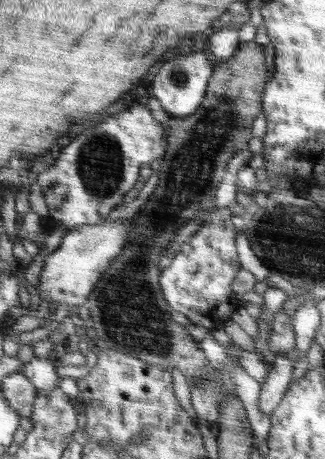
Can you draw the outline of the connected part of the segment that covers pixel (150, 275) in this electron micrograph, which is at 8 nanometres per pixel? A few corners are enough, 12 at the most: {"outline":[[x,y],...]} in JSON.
{"outline":[[244,41],[167,123],[159,184],[87,297],[107,349],[189,386],[215,369],[159,285],[215,207],[270,80]]}

